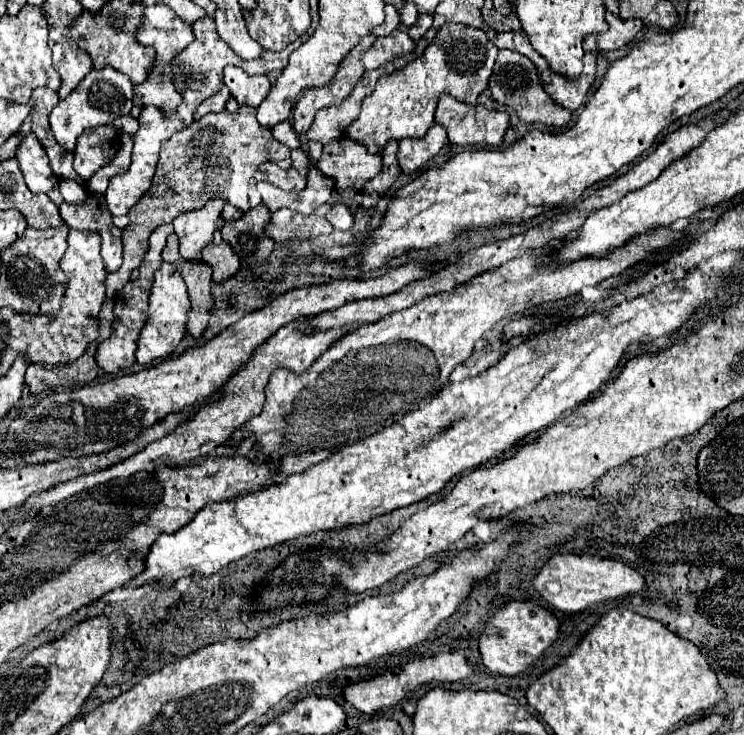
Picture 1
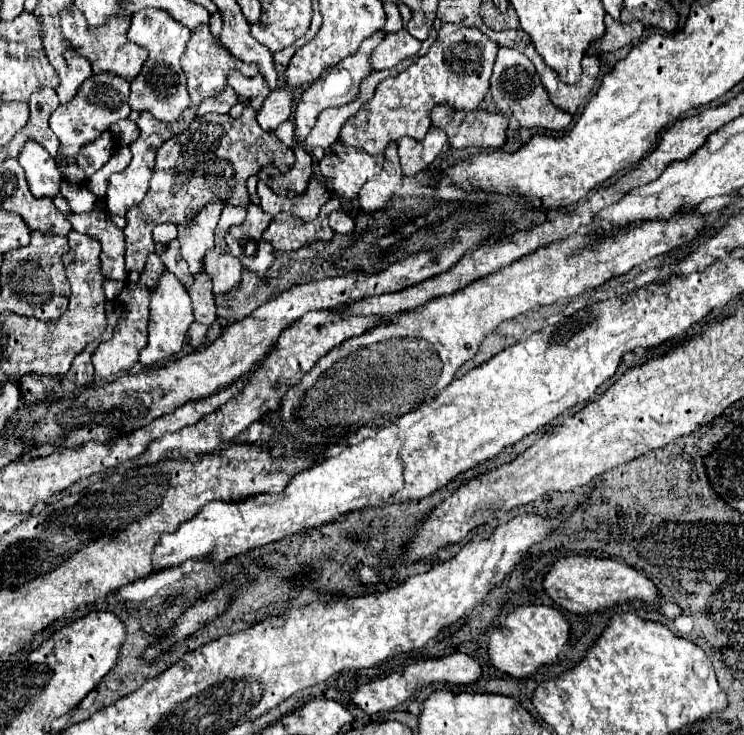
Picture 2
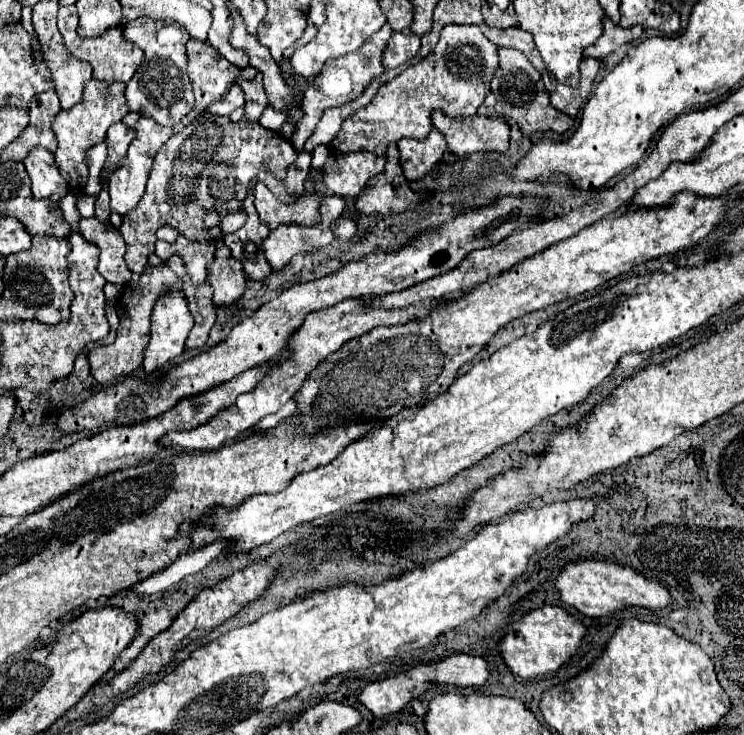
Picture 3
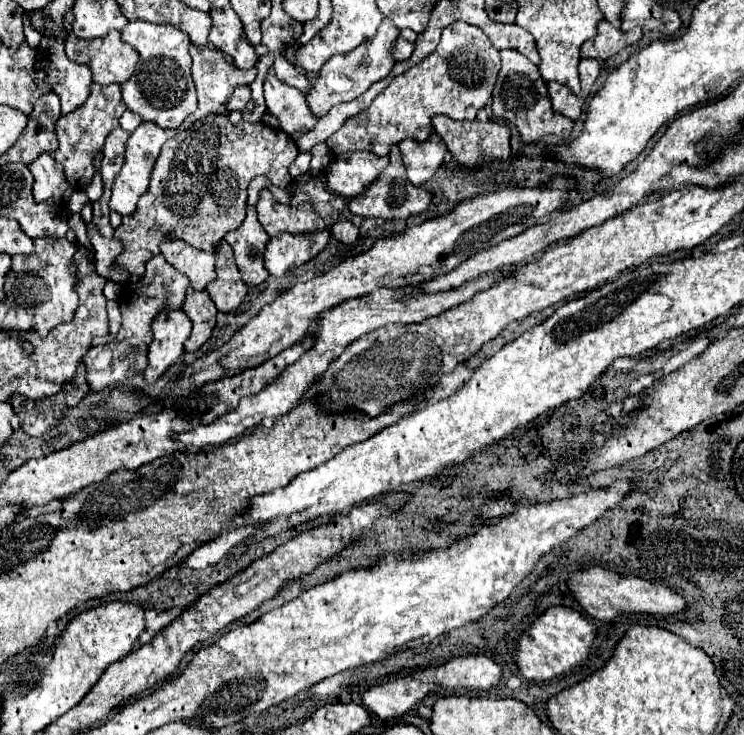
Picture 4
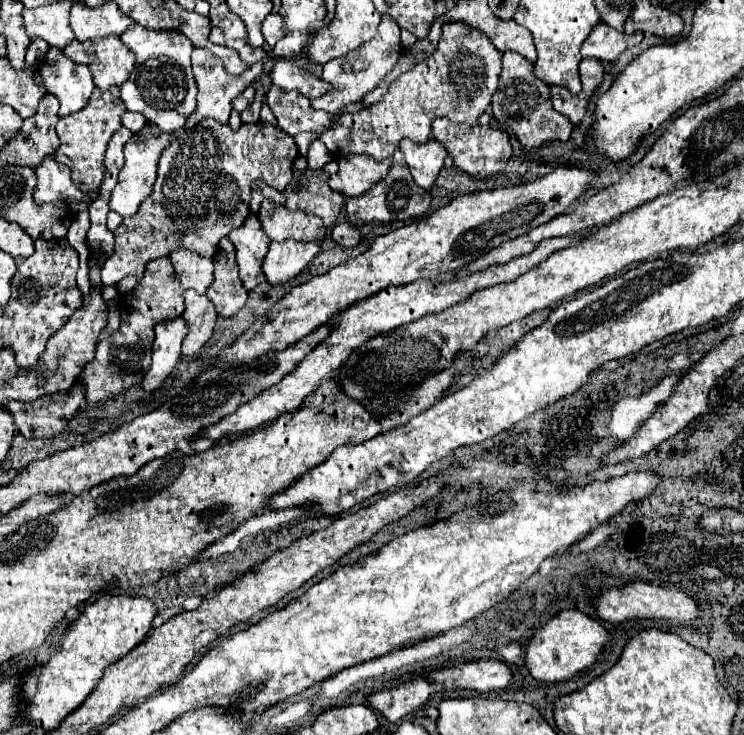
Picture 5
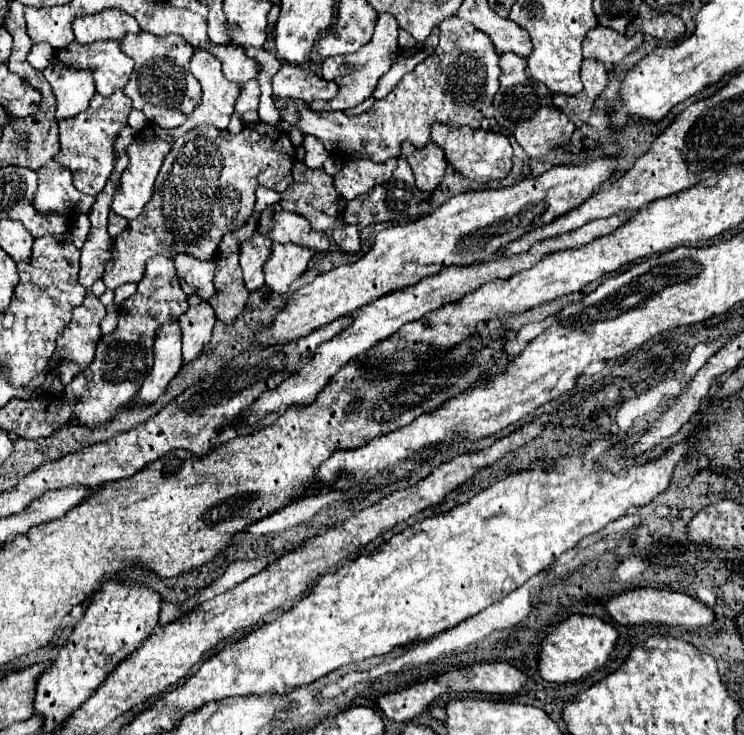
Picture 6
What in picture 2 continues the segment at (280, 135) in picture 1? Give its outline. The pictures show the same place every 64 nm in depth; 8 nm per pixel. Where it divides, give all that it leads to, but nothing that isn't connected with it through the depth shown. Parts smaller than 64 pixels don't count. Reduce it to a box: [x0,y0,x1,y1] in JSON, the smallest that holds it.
[274,120,294,148]

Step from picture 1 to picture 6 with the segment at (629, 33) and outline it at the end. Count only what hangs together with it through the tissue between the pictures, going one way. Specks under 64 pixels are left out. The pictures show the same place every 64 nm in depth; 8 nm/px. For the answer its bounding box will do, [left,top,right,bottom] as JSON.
[582,26,642,66]

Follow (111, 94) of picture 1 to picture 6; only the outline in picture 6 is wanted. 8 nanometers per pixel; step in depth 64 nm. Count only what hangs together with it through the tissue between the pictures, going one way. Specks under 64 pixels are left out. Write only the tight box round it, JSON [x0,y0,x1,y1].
[54,90,132,196]

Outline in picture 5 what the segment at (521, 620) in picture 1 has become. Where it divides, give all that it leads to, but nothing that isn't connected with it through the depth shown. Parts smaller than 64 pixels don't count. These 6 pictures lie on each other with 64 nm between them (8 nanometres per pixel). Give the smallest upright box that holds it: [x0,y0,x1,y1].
[524,610,610,682]

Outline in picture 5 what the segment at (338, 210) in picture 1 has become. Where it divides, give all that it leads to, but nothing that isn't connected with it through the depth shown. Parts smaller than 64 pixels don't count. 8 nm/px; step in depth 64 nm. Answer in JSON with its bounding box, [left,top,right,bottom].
[332,222,358,246]

